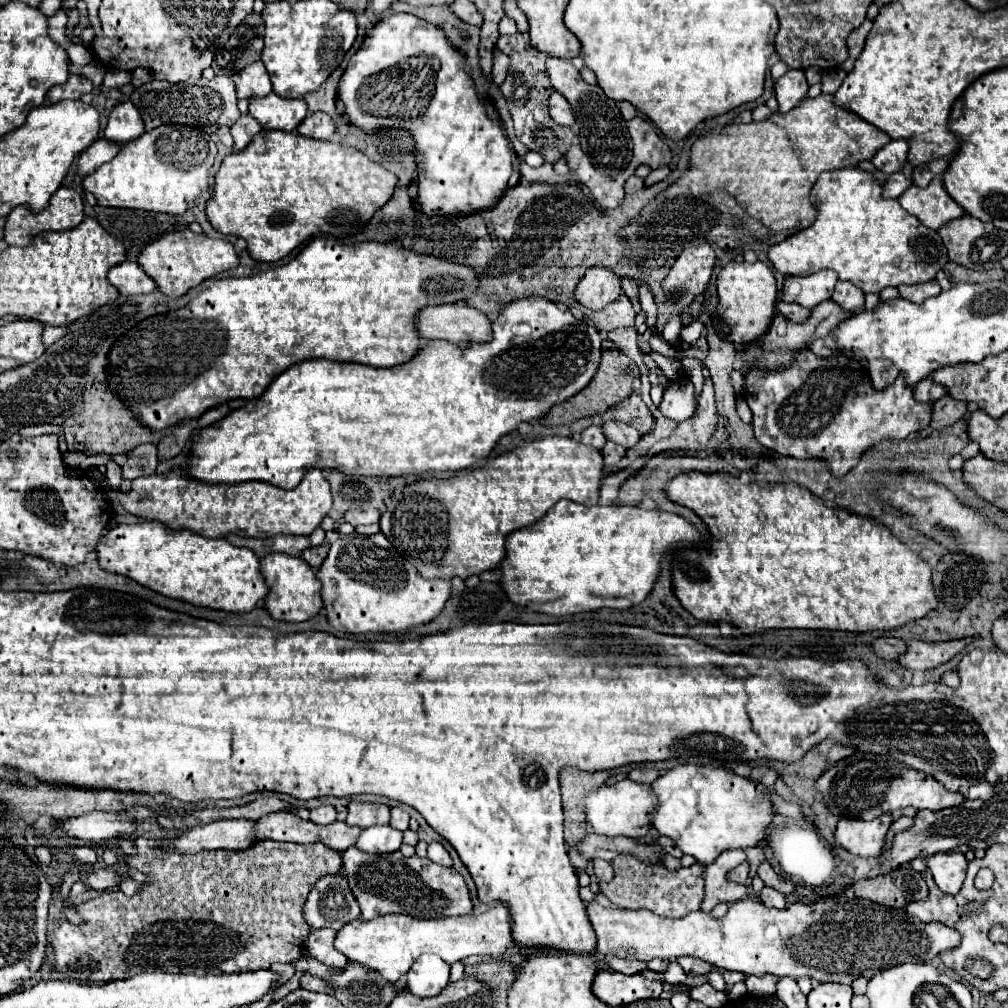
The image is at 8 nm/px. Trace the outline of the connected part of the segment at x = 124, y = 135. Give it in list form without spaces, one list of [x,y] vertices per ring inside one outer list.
[[[132,102],[118,104],[110,116],[108,126],[104,130],[104,138],[114,144],[126,144],[130,140],[136,140],[144,132],[144,122],[140,120],[140,114],[136,112]]]

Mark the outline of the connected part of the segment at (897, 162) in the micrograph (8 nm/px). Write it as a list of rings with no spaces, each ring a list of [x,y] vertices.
[[[892,140],[884,148],[880,148],[876,152],[876,156],[872,158],[874,166],[886,174],[900,172],[900,168],[906,164],[906,160],[908,160],[908,142],[906,140]]]

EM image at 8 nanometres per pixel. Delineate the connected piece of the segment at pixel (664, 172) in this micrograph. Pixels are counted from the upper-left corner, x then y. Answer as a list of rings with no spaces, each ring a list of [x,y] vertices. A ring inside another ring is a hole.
[[[664,166],[664,168],[656,168],[656,170],[652,170],[652,172],[648,174],[648,178],[644,180],[644,186],[654,186],[656,182],[660,182],[660,180],[664,180],[664,178],[668,178],[668,174],[670,174],[670,168],[668,168],[668,166]]]

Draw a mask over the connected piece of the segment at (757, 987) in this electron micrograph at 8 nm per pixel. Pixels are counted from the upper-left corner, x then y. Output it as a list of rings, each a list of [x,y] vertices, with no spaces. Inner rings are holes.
[[[766,974],[766,976],[750,976],[746,978],[746,988],[748,988],[748,994],[754,994],[754,996],[768,996],[768,994],[774,994],[774,982],[776,978]]]

